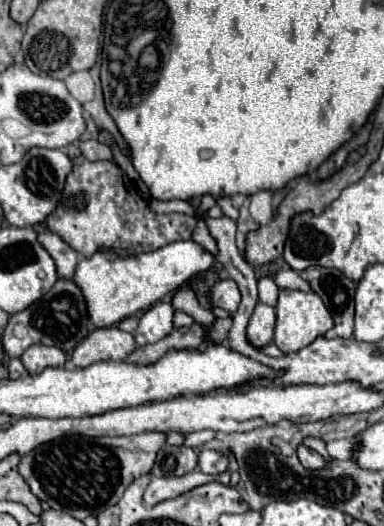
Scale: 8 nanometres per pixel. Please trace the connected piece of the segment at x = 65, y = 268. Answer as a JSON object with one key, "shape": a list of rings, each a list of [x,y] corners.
{"shape":[[[39,232],[37,240],[41,242],[41,246],[51,254],[51,258],[55,260],[55,266],[57,266],[57,276],[59,278],[65,278],[65,280],[71,280],[73,272],[75,272],[75,266],[77,266],[77,260],[79,260],[79,254],[67,246],[57,234],[53,232]]]}

